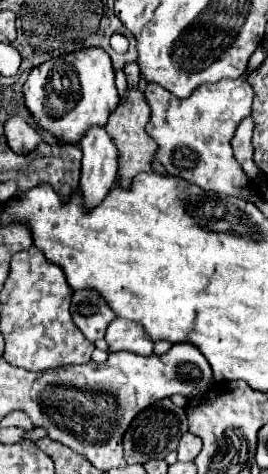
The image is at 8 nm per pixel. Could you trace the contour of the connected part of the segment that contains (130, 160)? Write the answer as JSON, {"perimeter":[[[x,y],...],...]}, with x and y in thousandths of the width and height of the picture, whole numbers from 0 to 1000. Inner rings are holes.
{"perimeter":[[[474,184],[466,205],[444,213],[444,226],[429,226],[422,243],[407,243],[407,259],[392,264],[399,281],[422,289],[422,297],[437,302],[437,314],[444,314],[444,365],[437,365],[437,373],[444,373],[451,395],[481,395],[489,378],[511,365],[563,357],[563,335],[571,335],[571,323],[586,314],[586,302],[541,276],[549,255],[556,255],[556,222],[534,205],[534,192],[519,184]]]}

